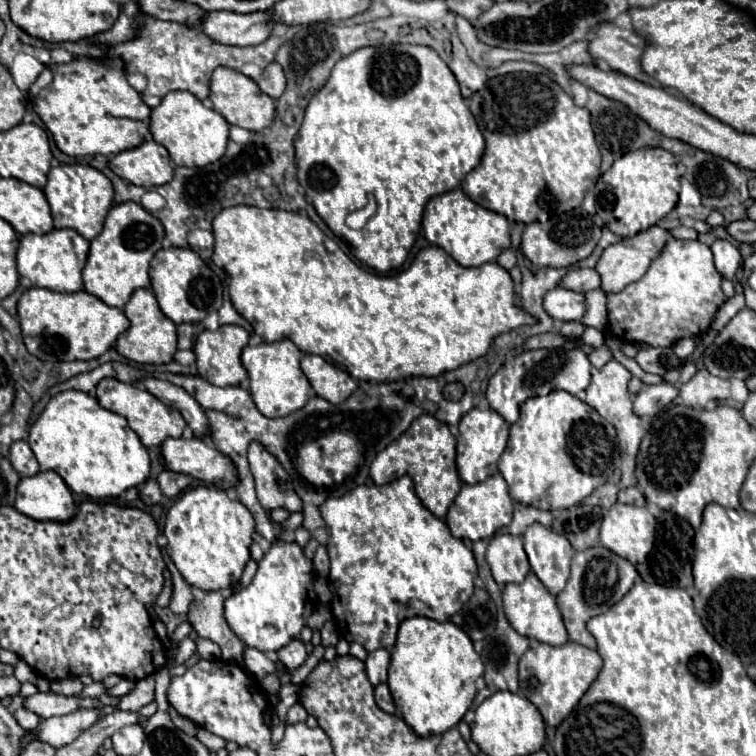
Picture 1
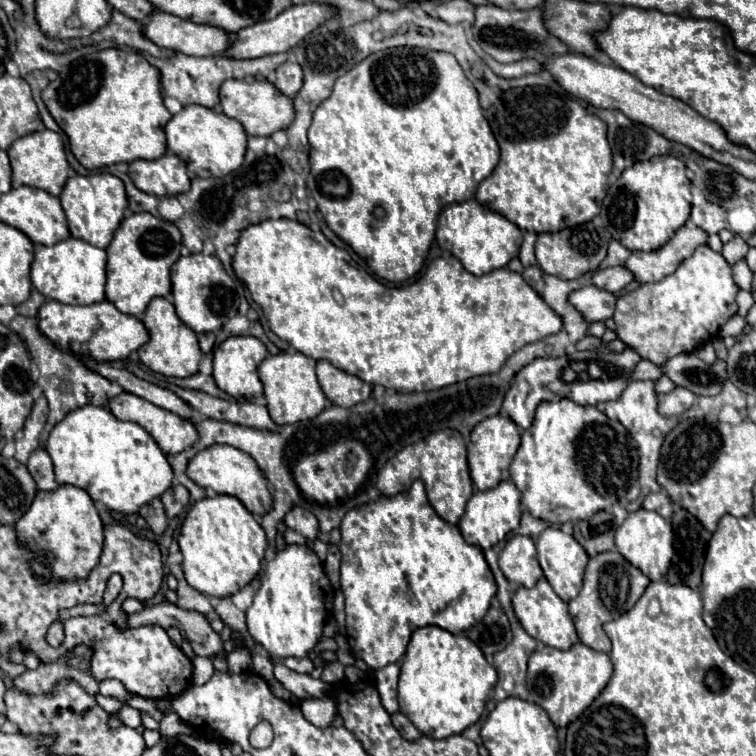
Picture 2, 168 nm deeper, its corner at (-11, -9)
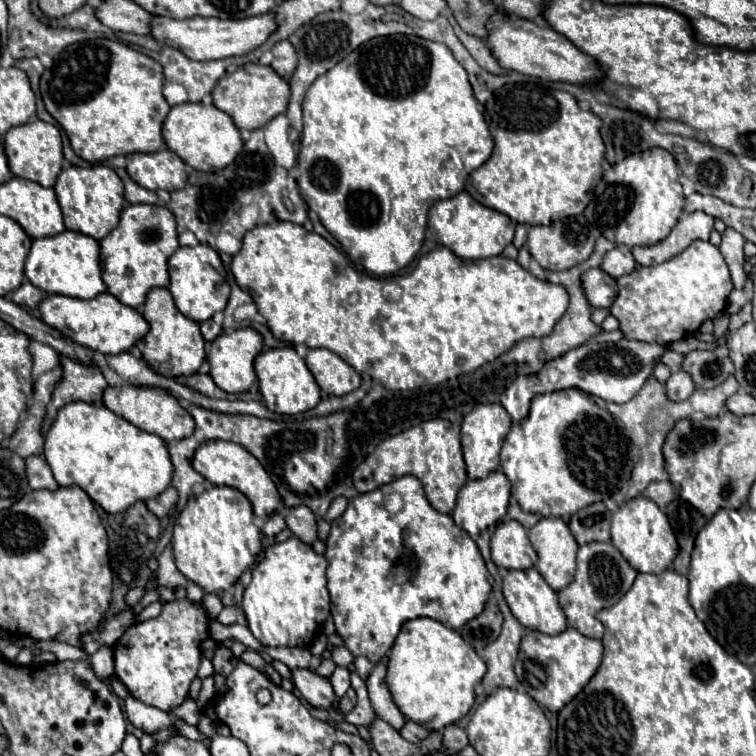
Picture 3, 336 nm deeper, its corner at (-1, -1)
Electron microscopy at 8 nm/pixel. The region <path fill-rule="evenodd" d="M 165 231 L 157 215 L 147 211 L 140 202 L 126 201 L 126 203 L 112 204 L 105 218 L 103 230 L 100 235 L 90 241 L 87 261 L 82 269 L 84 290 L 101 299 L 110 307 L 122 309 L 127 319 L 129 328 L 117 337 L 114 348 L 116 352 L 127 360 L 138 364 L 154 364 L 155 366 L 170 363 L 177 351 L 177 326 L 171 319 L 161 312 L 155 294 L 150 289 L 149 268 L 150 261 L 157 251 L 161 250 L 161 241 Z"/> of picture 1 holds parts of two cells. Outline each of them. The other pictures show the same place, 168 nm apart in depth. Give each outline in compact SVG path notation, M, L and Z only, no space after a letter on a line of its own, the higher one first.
M126 201L126 203L112 204L105 218L103 230L90 241L87 261L82 269L84 290L110 307L123 310L136 289L150 288L150 261L157 251L162 249L161 241L164 237L165 231L160 219L141 206L140 202Z
M150 288L136 289L124 305L123 313L129 319L129 328L117 337L113 346L120 356L138 364L150 363L155 366L170 363L174 359L177 351L176 323L161 312L155 294Z

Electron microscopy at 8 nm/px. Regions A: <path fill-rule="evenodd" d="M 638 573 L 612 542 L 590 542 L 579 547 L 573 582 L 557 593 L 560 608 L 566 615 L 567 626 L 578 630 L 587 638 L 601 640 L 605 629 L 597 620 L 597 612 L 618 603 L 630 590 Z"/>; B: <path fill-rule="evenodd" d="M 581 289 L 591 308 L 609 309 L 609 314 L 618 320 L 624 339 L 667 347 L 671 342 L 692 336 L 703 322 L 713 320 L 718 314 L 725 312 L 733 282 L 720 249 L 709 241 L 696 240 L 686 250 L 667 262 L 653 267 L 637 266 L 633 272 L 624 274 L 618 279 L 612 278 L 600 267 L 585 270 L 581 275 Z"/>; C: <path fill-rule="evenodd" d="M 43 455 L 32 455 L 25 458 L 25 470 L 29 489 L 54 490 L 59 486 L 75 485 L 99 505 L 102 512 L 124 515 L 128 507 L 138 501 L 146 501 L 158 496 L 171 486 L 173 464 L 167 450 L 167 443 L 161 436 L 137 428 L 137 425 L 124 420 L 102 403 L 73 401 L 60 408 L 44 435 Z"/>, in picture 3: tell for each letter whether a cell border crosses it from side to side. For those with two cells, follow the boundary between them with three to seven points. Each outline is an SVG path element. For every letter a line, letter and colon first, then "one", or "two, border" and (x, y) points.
A: one
B: two, border (616, 279), (617, 293), (608, 306), (609, 308)
C: two, border (43, 455), (53, 475), (53, 479), (59, 485)

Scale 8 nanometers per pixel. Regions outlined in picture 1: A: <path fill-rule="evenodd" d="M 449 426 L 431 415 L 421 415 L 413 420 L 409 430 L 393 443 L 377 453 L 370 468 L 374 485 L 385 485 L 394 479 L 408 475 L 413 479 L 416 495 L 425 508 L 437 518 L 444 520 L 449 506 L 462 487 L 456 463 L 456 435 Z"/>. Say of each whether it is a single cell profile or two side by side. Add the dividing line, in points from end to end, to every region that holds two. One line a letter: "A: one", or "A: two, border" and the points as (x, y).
A: one

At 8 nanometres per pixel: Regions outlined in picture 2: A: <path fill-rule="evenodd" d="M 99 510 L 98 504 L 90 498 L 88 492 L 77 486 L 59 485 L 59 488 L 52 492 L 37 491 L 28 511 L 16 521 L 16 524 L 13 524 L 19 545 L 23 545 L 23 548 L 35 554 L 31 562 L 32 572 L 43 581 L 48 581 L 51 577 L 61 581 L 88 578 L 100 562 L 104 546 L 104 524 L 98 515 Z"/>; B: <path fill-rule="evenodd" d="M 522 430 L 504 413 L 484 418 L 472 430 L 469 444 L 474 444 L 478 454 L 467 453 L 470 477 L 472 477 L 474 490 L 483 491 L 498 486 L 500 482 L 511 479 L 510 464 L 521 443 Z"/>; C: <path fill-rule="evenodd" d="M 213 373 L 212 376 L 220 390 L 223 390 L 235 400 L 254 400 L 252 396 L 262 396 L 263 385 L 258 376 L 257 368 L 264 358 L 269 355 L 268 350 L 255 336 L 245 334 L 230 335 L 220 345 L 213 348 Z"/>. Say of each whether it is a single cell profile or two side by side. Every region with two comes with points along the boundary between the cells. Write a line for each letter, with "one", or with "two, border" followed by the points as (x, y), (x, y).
A: one
B: one
C: one

